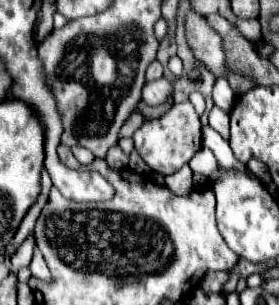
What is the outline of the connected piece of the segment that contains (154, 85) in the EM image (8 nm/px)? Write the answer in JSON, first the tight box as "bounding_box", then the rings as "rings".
{"bounding_box":[142,79,174,107],"rings":[[[158,79],[158,81],[152,81],[152,83],[144,85],[142,101],[144,103],[154,103],[154,107],[158,107],[158,105],[168,103],[172,93],[174,93],[172,83],[168,79]]]}

